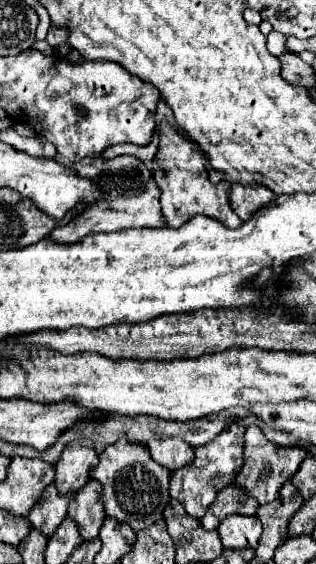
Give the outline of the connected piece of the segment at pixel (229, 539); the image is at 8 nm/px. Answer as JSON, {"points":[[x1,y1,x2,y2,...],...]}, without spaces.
{"points":[[227,516,217,534,225,548,257,548,261,536,261,522,257,516]]}

